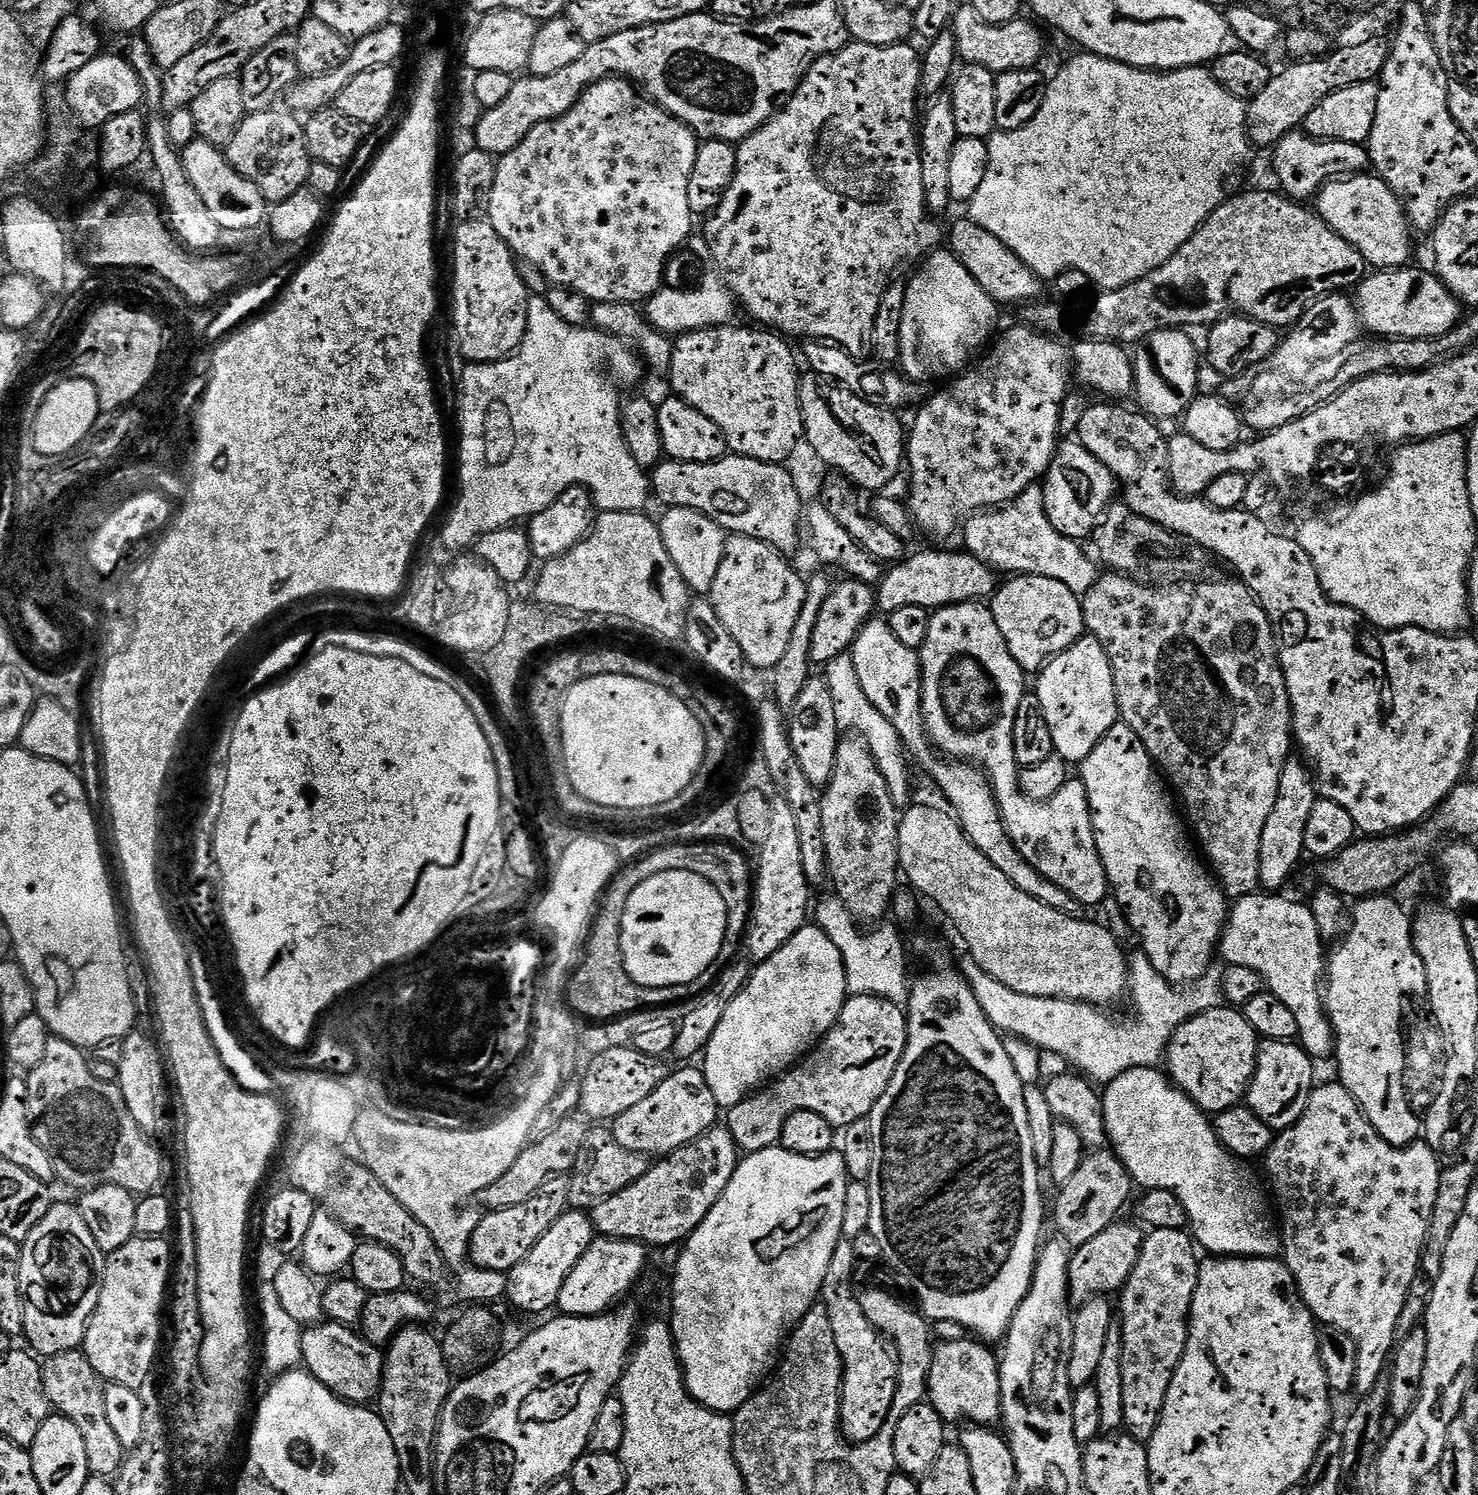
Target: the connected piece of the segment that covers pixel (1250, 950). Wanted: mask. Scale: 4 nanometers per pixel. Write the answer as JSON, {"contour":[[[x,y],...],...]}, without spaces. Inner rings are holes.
{"contour":[[[1253,894],[1241,896],[1231,905],[1224,930],[1220,934],[1218,956],[1228,966],[1246,966],[1260,975],[1263,987],[1278,998],[1278,1002],[1298,1018],[1298,1043],[1309,1056],[1331,1057],[1334,1052],[1332,1024],[1324,1011],[1322,981],[1326,976],[1326,944],[1325,937],[1320,935],[1318,922],[1314,922],[1314,914],[1307,903],[1299,904],[1296,900],[1287,900],[1284,894]]]}

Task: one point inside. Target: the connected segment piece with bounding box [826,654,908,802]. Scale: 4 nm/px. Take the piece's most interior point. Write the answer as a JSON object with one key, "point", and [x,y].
{"point":[854,711]}

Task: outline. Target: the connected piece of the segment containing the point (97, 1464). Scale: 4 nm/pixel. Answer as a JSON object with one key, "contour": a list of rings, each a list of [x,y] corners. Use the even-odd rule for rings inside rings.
{"contour":[[[80,1350],[47,1357],[43,1361],[40,1373],[51,1411],[70,1418],[70,1422],[74,1422],[74,1427],[82,1433],[89,1473],[105,1478],[115,1477],[123,1466],[126,1449],[116,1437],[114,1429],[110,1427],[110,1421],[106,1415],[105,1381],[100,1379],[94,1366],[90,1366],[90,1362]]]}

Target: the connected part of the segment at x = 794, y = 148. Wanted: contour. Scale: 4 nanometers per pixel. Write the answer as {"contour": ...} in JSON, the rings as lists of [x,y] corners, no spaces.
{"contour":[[[850,42],[832,56],[819,56],[787,104],[767,124],[740,141],[736,148],[736,173],[716,211],[703,221],[705,224],[702,235],[704,241],[708,243],[710,260],[716,263],[715,271],[728,287],[728,291],[735,296],[737,305],[743,311],[745,308],[757,320],[753,320],[757,325],[785,337],[805,336],[803,339],[808,342],[827,342],[857,358],[867,357],[872,348],[872,331],[879,302],[888,284],[892,283],[897,275],[896,267],[911,252],[928,254],[941,247],[946,236],[945,229],[940,229],[932,221],[935,219],[924,205],[918,112],[916,116],[916,99],[921,99],[922,96],[920,91],[922,56],[910,45],[911,43],[905,42],[890,46],[870,46]]]}

